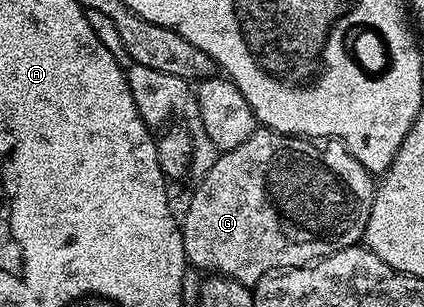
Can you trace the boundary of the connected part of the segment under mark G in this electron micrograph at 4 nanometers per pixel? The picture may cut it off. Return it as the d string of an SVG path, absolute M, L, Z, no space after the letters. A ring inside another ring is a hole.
M262 126L256 127L255 132L249 134L249 138L245 138L245 142L241 142L241 146L222 153L217 158L217 162L213 162L213 170L209 170L209 174L201 177L196 184L199 185L196 186L195 193L192 194L191 201L188 202L183 216L181 212L181 231L188 265L192 269L200 268L203 274L228 276L229 279L248 286L258 284L262 276L269 276L272 272L289 268L304 268L307 264L314 264L315 261L321 260L337 250L356 247L362 241L363 231L369 222L367 204L373 206L377 187L372 173L367 172L365 166L361 166L361 162L357 162L357 158L353 158L347 145L342 144L340 140L332 140L325 136L314 138L282 136L280 132L274 132L273 129Z

